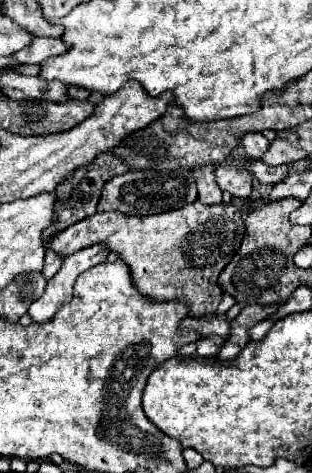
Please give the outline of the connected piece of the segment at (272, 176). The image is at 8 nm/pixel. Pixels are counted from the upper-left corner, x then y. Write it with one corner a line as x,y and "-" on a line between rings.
252,160
250,168
248,168
258,180
260,184
278,184
280,180
284,180
288,176
288,166
266,166
262,160

